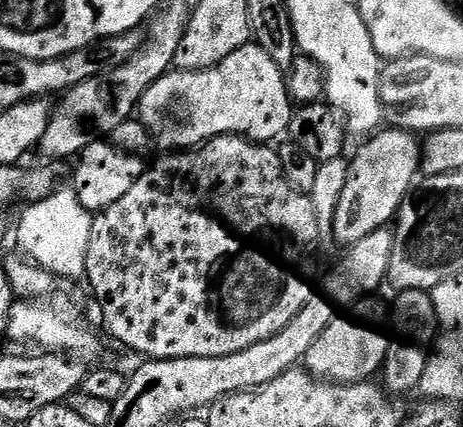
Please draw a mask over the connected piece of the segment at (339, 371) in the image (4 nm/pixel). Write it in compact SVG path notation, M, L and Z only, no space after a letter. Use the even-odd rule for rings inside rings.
M336 318L326 325L322 337L310 345L302 360L309 375L329 383L362 383L381 370L387 355L389 336L372 319Z

